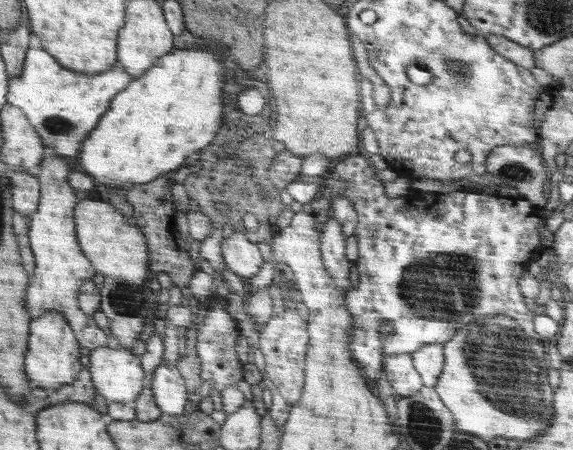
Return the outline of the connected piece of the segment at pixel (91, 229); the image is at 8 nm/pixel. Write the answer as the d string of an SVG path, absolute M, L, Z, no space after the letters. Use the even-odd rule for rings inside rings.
M84 195L76 210L77 236L79 248L82 248L83 256L91 261L91 266L103 277L120 278L128 280L137 285L145 280L147 276L147 264L150 264L150 254L147 252L145 236L135 223L131 224L126 216L118 209L104 200L88 199Z

